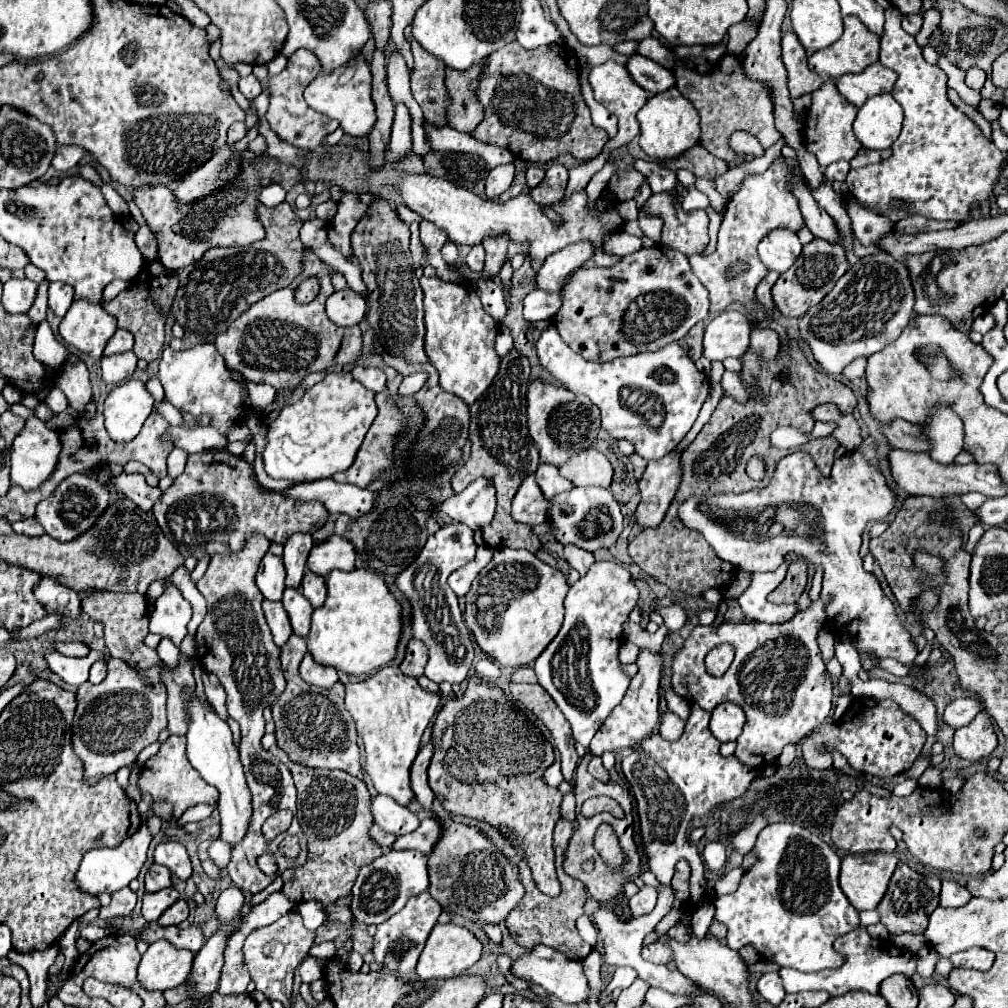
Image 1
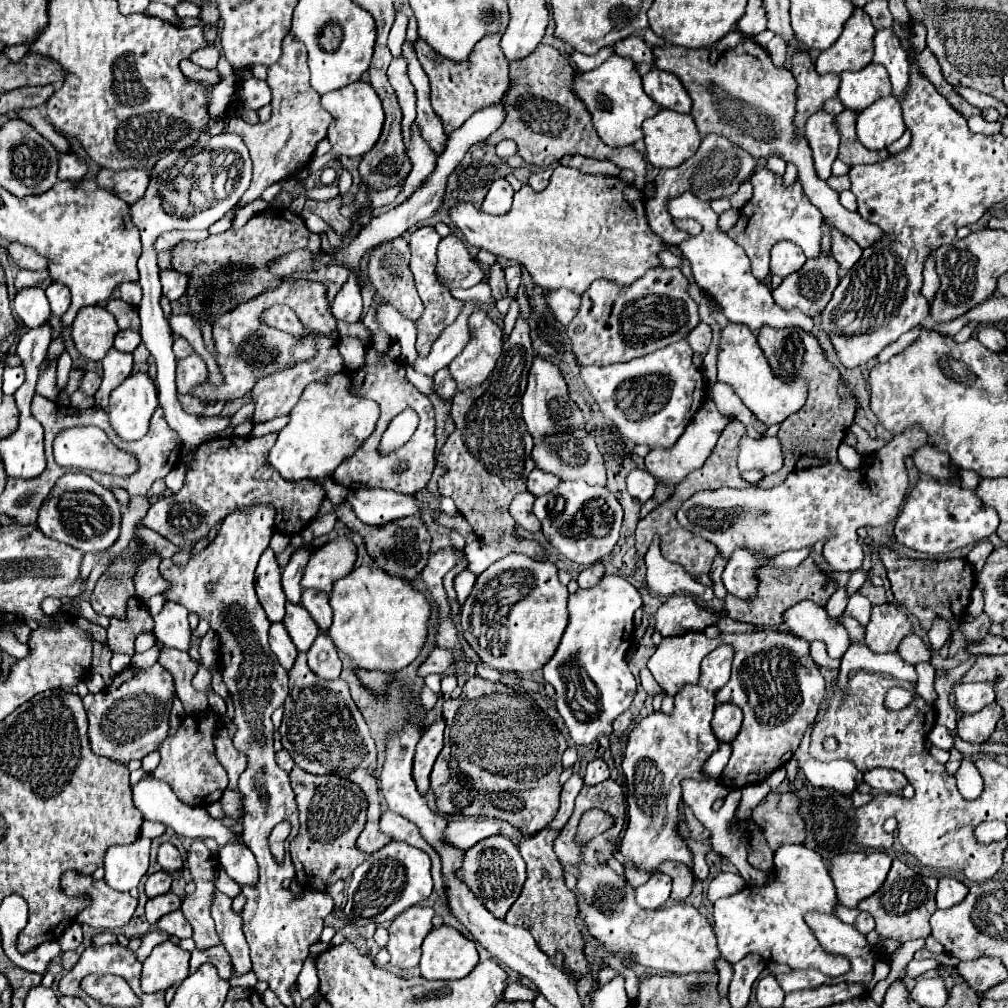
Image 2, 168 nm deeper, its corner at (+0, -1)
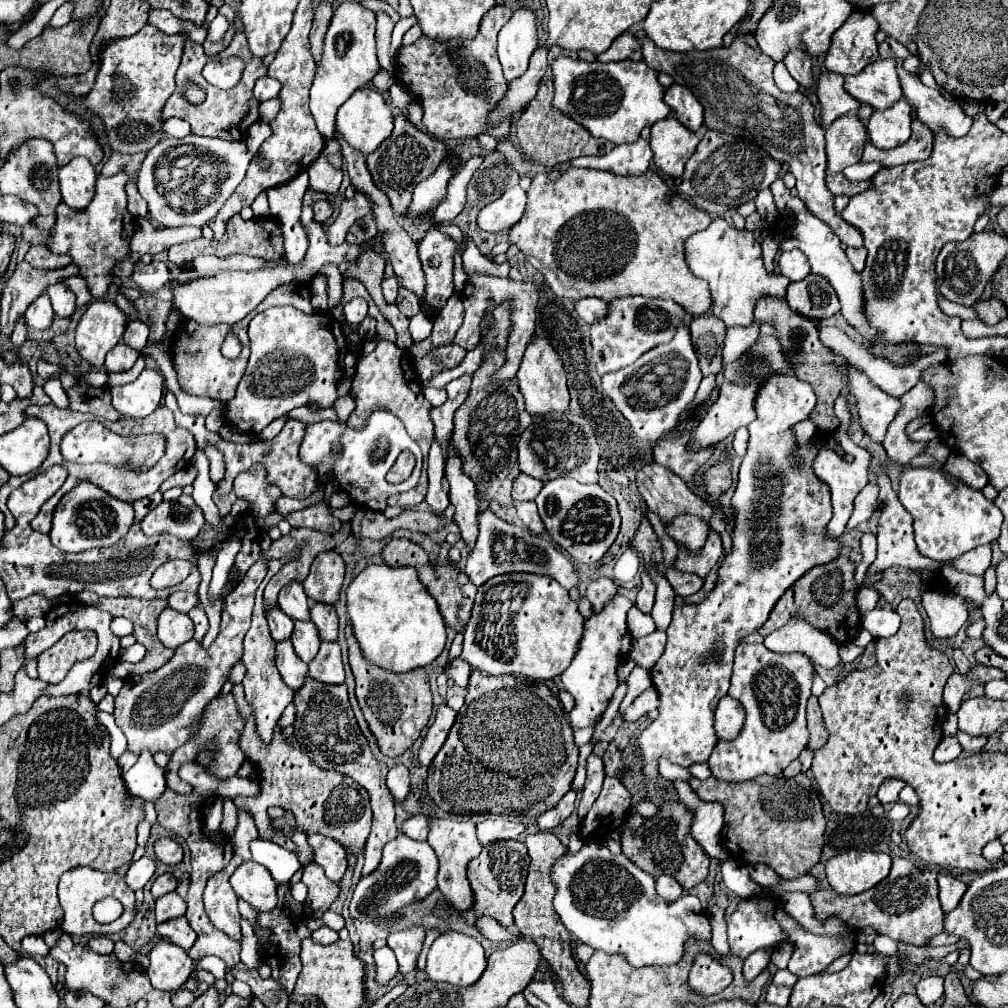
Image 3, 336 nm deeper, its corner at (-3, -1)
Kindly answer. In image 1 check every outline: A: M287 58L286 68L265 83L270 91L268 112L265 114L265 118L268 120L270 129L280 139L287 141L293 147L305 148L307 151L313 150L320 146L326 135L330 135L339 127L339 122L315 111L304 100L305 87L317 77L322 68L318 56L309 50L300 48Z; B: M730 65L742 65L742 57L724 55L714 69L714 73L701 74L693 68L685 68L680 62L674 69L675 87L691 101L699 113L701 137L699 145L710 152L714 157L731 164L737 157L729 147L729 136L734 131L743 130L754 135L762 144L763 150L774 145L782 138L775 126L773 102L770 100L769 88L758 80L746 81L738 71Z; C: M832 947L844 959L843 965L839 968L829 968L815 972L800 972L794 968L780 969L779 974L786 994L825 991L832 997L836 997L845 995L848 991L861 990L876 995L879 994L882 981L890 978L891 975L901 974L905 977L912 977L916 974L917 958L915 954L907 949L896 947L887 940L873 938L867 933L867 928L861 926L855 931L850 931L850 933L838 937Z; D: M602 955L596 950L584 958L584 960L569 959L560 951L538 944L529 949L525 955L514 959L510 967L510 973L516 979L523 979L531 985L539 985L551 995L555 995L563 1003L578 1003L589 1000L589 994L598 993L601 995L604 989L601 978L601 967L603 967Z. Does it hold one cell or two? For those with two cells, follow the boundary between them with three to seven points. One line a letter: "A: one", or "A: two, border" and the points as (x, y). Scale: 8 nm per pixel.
A: one
B: one
C: one
D: two, border (582, 960), (582, 971), (591, 992)

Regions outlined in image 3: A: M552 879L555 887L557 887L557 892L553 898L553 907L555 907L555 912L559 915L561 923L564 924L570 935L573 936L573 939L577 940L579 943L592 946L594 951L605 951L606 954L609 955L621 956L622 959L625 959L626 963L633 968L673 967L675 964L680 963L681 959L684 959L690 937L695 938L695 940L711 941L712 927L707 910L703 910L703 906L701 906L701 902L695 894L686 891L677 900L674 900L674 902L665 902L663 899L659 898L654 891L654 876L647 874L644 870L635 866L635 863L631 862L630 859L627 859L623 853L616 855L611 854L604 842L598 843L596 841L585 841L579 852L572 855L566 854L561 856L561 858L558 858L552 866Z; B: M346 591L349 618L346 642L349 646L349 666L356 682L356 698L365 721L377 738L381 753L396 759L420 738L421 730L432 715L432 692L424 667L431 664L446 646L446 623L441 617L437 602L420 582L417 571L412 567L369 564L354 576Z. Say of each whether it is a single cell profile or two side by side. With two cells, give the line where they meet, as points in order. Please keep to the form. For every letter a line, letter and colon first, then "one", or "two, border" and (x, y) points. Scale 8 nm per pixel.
A: one
B: two, border (349, 624), (361, 654), (369, 662), (395, 672), (423, 667)

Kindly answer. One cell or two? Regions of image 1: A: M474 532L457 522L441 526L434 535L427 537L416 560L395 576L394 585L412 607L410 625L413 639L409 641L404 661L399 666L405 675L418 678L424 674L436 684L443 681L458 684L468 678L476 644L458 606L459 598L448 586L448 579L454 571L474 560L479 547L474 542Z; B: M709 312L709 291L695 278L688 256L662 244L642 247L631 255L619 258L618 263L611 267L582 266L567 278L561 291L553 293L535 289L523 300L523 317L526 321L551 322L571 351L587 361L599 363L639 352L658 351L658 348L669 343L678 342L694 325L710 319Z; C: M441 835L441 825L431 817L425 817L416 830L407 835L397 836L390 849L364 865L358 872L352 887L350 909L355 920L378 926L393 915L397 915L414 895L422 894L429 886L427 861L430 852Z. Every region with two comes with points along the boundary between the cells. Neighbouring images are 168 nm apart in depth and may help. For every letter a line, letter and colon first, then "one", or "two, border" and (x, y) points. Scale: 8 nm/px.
A: two, border (413, 639), (418, 639), (425, 646), (428, 653), (424, 673)
B: two, border (561, 291), (561, 304), (551, 322)
C: two, border (390, 849), (412, 849), (427, 856)

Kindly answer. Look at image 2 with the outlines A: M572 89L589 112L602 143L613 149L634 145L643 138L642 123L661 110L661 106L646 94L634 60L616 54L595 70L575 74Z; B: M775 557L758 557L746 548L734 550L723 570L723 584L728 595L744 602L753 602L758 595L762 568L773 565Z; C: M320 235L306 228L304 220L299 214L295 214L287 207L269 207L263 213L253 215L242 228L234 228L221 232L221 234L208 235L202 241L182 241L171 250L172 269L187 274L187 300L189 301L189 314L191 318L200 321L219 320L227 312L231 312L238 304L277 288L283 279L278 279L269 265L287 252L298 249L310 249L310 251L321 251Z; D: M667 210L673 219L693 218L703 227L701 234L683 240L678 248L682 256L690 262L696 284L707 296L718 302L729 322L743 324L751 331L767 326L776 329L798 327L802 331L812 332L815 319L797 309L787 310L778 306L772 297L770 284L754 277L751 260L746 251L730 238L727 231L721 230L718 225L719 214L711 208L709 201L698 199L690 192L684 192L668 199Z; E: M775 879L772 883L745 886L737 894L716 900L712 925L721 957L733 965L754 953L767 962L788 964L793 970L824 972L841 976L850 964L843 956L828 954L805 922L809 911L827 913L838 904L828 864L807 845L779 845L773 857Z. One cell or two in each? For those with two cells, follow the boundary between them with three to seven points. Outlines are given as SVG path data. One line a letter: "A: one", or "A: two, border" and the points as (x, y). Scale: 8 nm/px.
A: one
B: one
C: one
D: one
E: one

